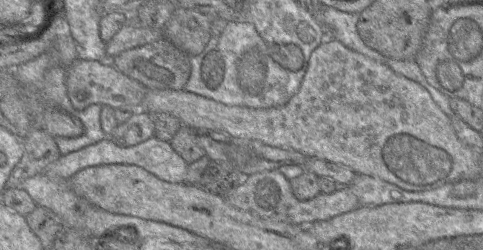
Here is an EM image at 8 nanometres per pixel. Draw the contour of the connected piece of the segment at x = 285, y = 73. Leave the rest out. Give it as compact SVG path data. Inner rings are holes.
M247 18L229 21L218 39L216 49L221 59L220 66L215 64L214 70L205 69L204 52L190 57L191 73L183 89L231 106L272 108L285 105L299 90L308 66L304 64L305 59L302 59L303 54L297 46L266 43Z

